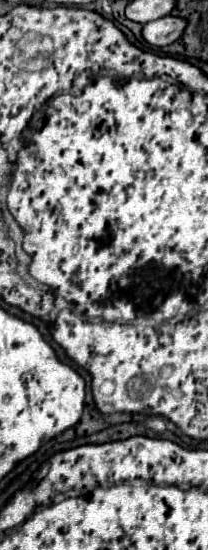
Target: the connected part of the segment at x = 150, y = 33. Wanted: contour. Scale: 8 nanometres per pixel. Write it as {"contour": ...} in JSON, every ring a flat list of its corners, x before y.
{"contour":[[163,16,143,26,143,38,153,46,167,46,181,38,187,28,187,20,179,16]]}

